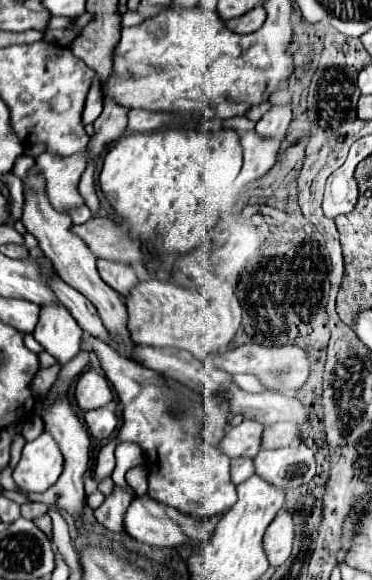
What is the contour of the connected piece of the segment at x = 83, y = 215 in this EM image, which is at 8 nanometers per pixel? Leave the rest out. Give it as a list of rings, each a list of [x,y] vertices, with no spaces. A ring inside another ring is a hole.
[[[81,205],[81,207],[75,207],[75,209],[69,209],[67,215],[71,217],[73,224],[80,225],[83,224],[93,215],[91,210],[87,205]]]

